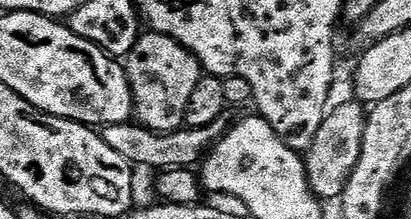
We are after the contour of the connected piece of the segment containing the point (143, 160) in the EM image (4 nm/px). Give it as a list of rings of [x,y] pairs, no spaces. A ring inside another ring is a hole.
[[[221,118],[205,128],[185,126],[176,132],[154,132],[138,122],[129,121],[120,125],[105,126],[100,133],[106,144],[126,158],[129,164],[138,168],[156,168],[157,173],[162,173],[175,168],[195,169],[212,145],[222,139],[228,131],[230,124],[226,121],[227,119]]]

